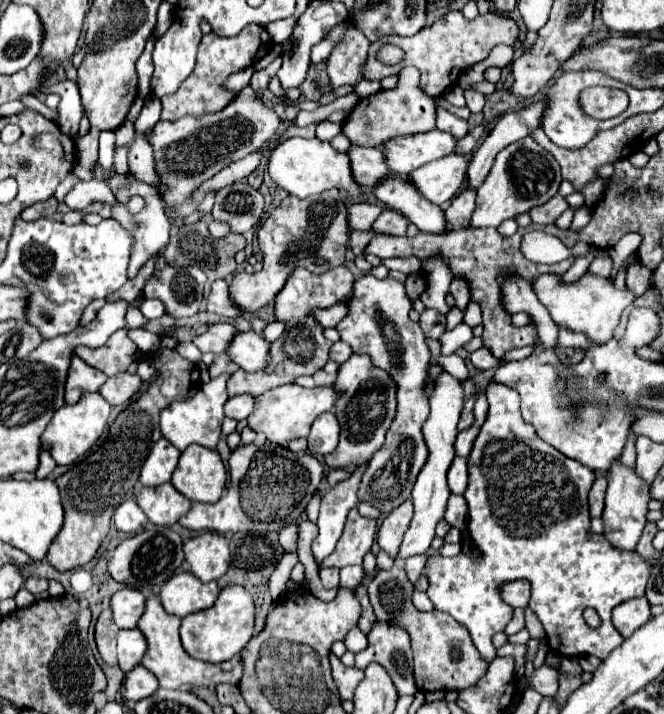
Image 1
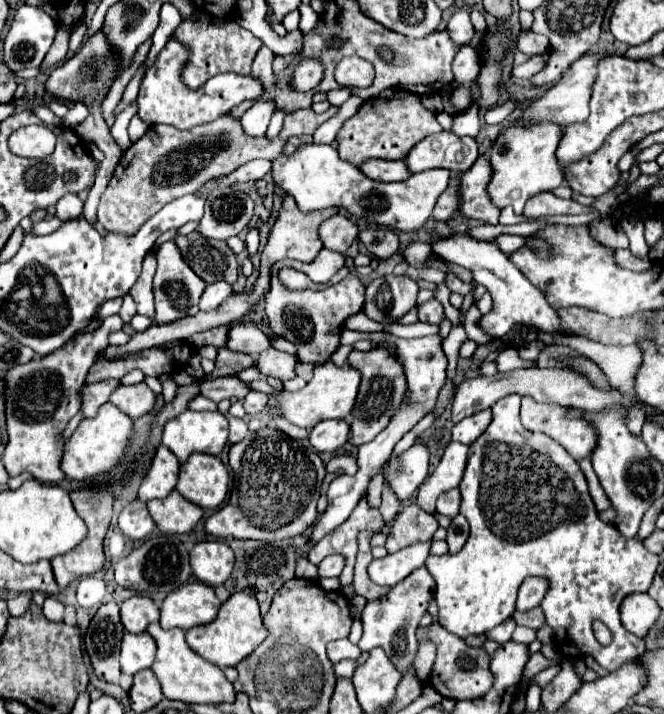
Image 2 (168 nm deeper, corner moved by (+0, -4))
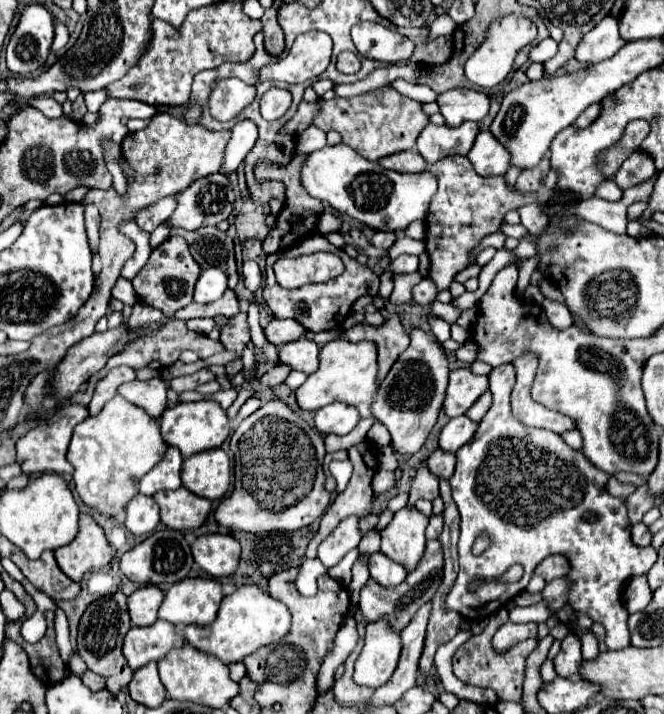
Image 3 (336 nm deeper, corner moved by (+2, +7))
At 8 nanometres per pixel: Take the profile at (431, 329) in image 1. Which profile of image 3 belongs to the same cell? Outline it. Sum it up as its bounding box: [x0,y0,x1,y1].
[413,278,437,306]

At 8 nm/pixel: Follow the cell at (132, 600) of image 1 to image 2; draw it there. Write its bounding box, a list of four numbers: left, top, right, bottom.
[121,595,159,633]

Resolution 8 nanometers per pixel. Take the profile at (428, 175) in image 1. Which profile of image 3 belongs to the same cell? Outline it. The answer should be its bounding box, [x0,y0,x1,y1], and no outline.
[301,144,437,232]

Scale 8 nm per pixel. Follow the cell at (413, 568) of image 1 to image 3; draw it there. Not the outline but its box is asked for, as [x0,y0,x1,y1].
[359,540,443,632]

